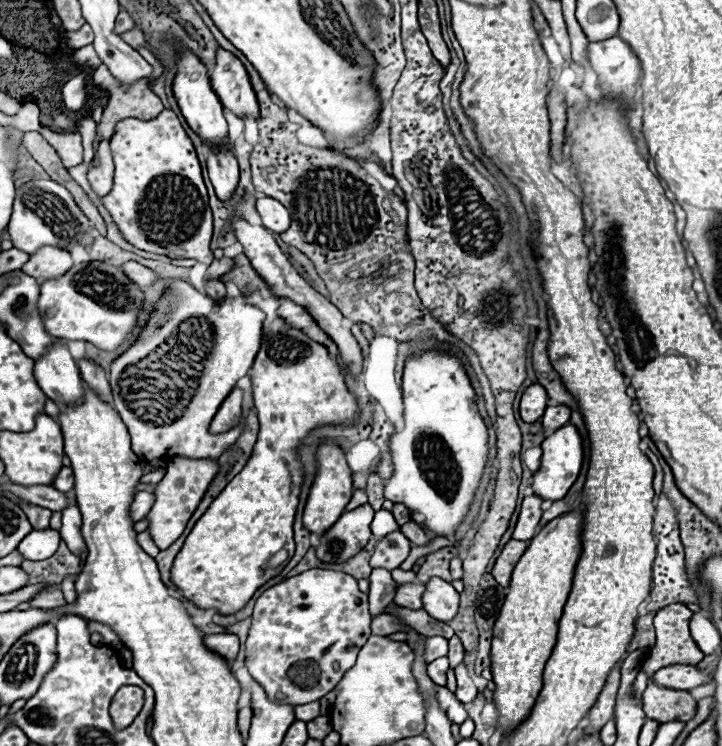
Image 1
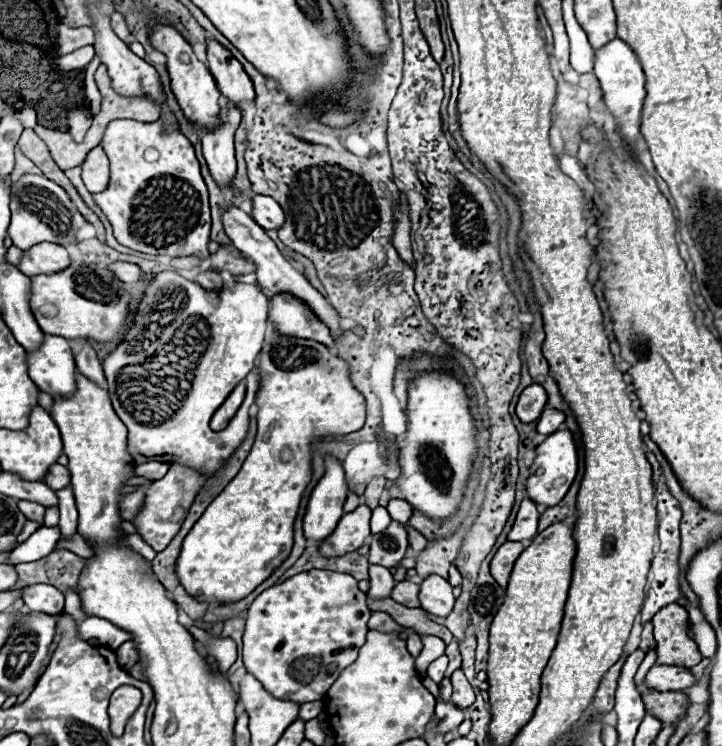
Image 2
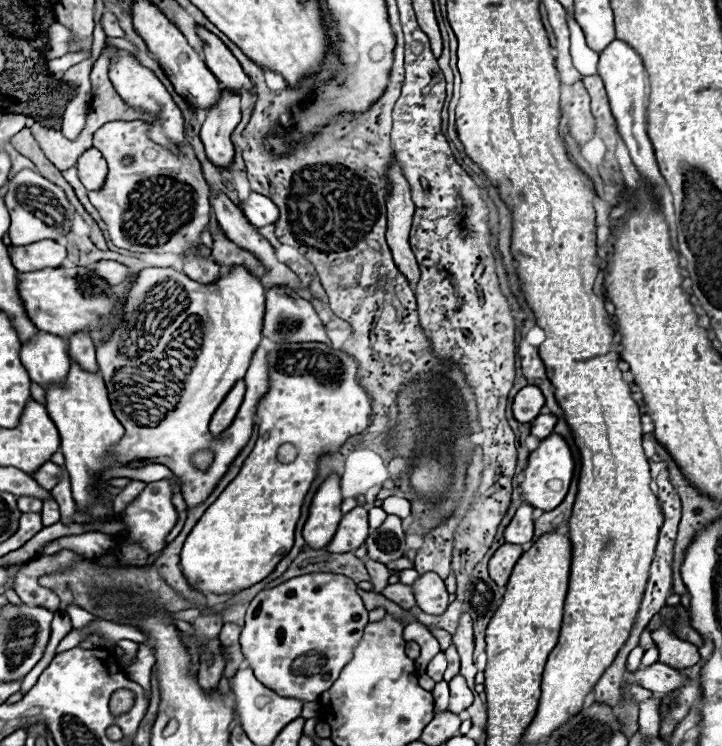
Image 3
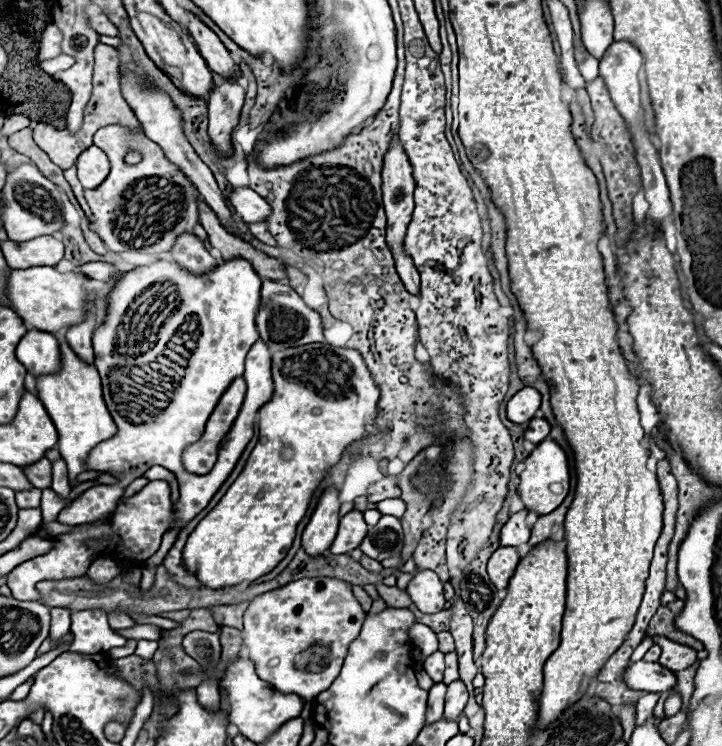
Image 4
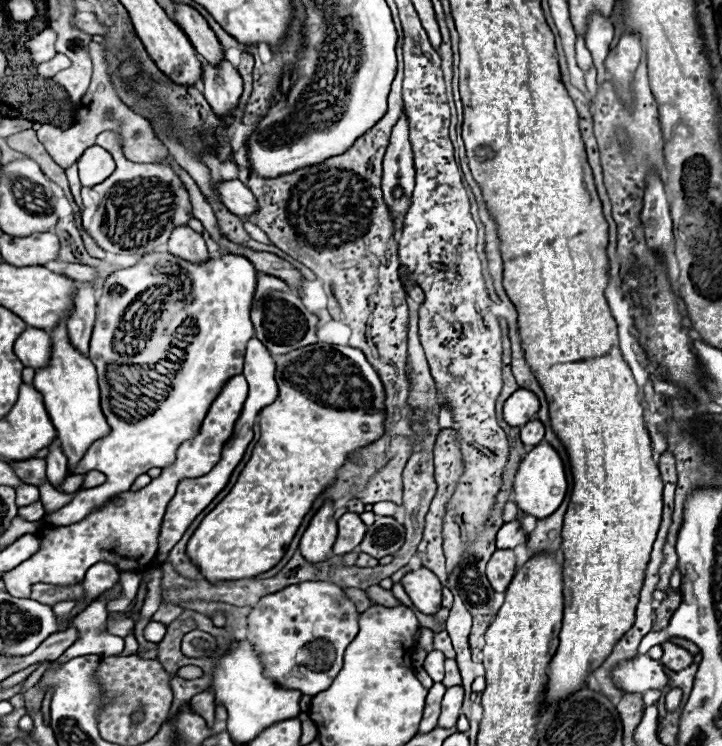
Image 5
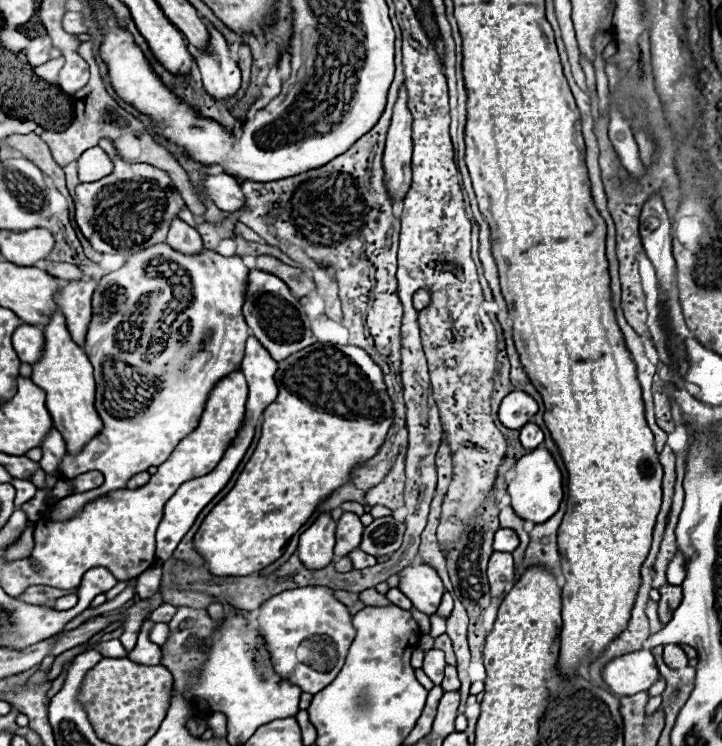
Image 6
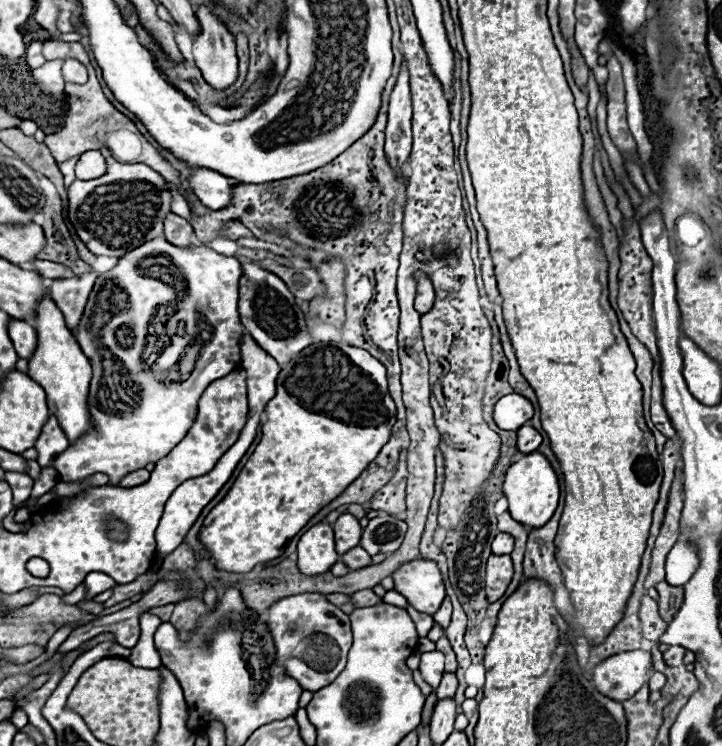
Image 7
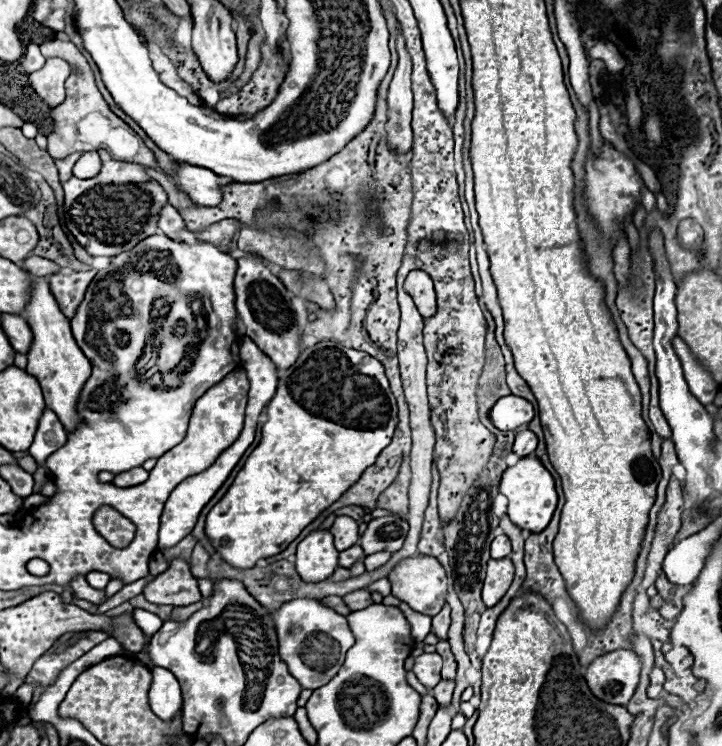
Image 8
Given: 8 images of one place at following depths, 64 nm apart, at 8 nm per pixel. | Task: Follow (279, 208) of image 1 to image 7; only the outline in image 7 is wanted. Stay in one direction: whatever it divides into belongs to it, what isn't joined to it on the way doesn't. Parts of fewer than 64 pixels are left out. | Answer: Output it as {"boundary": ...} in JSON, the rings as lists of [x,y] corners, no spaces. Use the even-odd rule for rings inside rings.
{"boundary":[[[192,168],[188,186],[196,194],[196,198],[212,210],[224,208],[232,200],[232,182],[208,168]]]}

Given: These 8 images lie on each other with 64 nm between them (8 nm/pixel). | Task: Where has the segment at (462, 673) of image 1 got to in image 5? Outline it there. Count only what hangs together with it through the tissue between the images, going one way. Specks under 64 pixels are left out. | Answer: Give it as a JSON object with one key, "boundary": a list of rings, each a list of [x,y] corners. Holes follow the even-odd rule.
{"boundary":[[[452,686],[446,690],[444,700],[442,700],[442,712],[438,718],[438,726],[440,728],[452,728],[456,726],[460,708],[462,708],[462,698],[464,698],[464,690],[462,686]]]}

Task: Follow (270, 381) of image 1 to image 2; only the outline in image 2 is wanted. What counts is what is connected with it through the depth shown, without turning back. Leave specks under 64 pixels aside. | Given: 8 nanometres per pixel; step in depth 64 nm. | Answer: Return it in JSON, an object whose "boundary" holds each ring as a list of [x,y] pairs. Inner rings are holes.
{"boundary":[[[268,330],[258,368],[262,386],[256,396],[258,436],[254,448],[244,460],[236,478],[222,490],[220,496],[214,498],[214,502],[188,532],[176,564],[176,574],[180,576],[186,592],[204,602],[210,602],[212,598],[218,600],[218,604],[240,600],[248,596],[256,586],[260,586],[280,566],[280,562],[292,550],[294,520],[298,516],[302,494],[312,478],[312,446],[328,436],[338,438],[356,432],[366,422],[366,400],[352,386],[350,364],[338,356],[332,356],[324,344],[286,338]],[[286,446],[294,452],[294,458],[290,462],[280,460],[280,450]]]}

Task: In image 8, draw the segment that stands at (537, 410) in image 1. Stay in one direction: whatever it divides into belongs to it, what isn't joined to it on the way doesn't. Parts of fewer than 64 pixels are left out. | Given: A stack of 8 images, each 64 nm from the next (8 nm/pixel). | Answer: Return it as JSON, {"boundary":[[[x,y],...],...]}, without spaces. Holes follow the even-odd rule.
{"boundary":[[[504,396],[492,406],[490,418],[498,430],[508,432],[516,430],[522,424],[528,424],[534,418],[534,408],[520,396]]]}

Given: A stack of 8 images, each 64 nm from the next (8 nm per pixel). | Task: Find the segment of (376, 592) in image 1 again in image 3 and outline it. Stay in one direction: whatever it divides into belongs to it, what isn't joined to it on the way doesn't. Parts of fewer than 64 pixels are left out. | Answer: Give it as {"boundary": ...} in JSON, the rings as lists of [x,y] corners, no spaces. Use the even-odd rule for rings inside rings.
{"boundary":[[[366,560],[366,568],[368,568],[368,574],[372,576],[372,584],[374,584],[376,590],[380,590],[380,588],[384,588],[388,584],[390,570],[384,564],[378,564],[374,560]]]}

